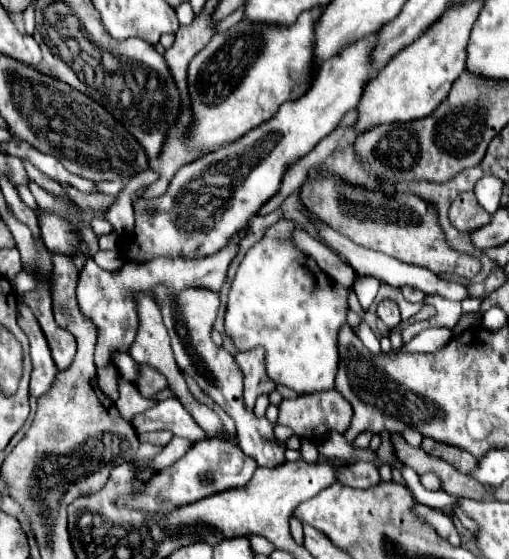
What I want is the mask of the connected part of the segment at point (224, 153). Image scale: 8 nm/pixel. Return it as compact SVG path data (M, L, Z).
M369 33L335 57L323 61L305 97L283 103L267 123L179 169L163 197L139 197L135 201L133 241L123 243L127 259L131 263L151 261L155 257L197 259L229 245L229 239L279 191L287 165L307 155L339 125L349 109L359 105L363 85L373 77L371 53L375 45L377 33Z

